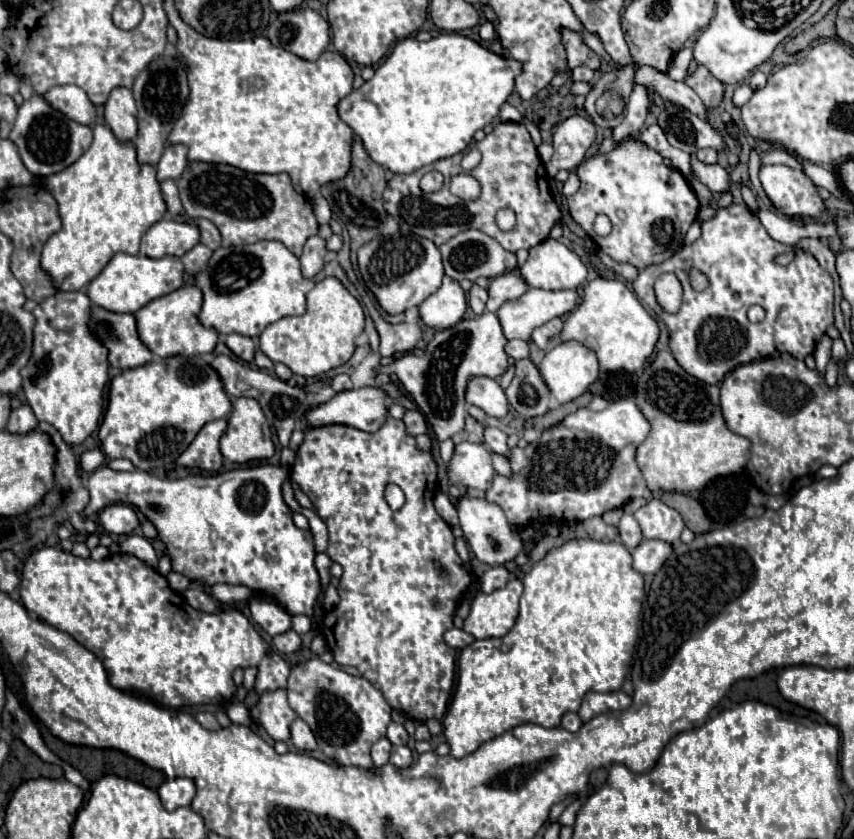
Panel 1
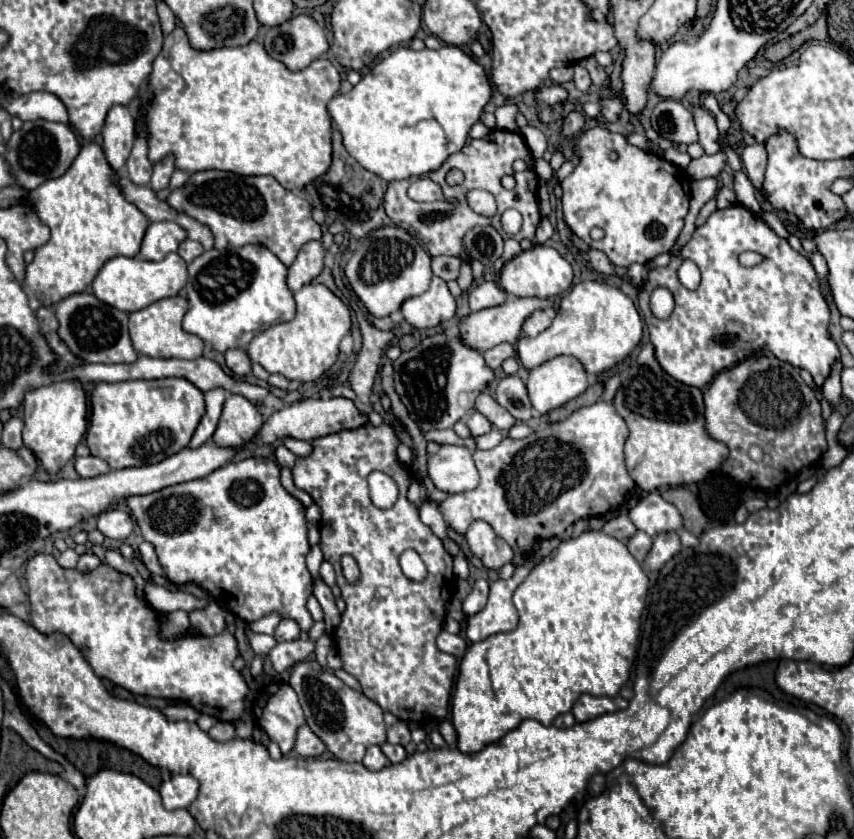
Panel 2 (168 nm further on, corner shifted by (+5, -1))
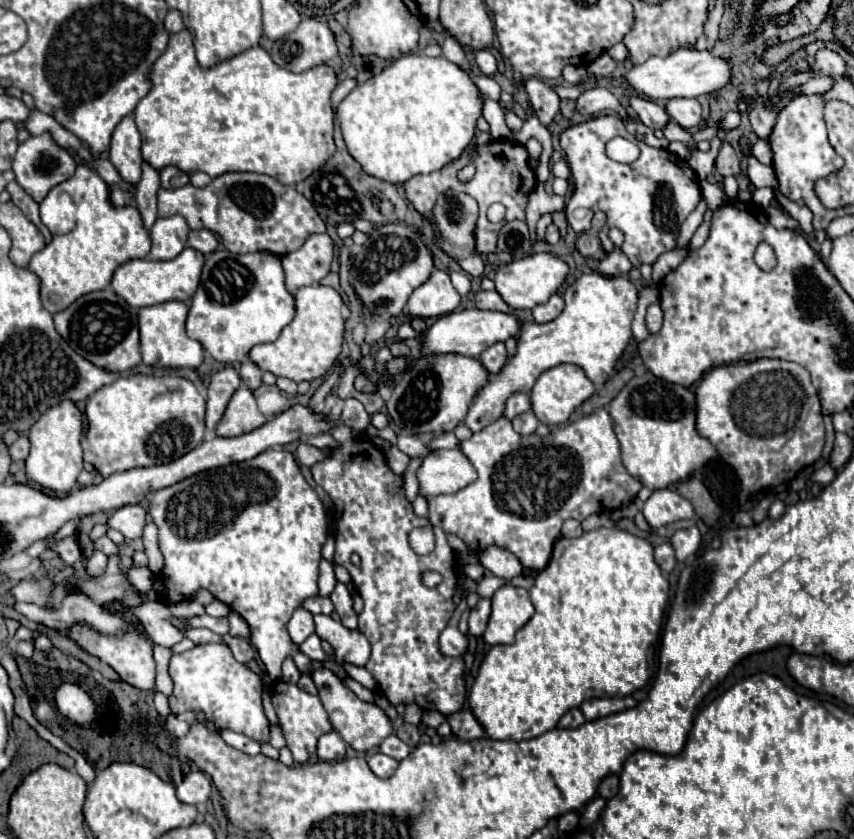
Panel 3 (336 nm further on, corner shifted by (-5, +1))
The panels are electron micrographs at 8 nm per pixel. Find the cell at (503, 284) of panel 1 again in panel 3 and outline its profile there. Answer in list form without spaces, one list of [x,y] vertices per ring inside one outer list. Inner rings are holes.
[[[480,290],[480,292],[476,292],[476,308],[512,312],[512,308],[502,300],[502,296],[496,290]]]

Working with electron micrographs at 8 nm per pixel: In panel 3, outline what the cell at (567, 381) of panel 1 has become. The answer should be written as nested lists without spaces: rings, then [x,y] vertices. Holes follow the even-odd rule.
[[[558,364],[540,374],[540,378],[536,380],[536,384],[530,392],[530,400],[532,400],[532,410],[538,416],[538,420],[548,426],[554,426],[554,424],[566,422],[570,418],[570,414],[592,394],[594,394],[594,384],[590,382],[590,378],[586,376],[586,372],[580,366]]]

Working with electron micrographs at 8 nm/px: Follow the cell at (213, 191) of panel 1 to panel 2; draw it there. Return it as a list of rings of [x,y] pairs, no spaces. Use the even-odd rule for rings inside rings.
[[[220,170],[196,172],[190,174],[190,180],[182,188],[174,188],[166,202],[176,212],[208,226],[214,234],[216,250],[262,244],[276,254],[282,264],[290,266],[300,246],[322,238],[320,224],[312,220],[312,206],[304,198],[282,188],[272,176],[238,176]]]

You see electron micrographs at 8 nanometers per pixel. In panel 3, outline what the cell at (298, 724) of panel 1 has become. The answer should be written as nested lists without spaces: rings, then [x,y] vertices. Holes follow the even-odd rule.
[[[326,732],[318,738],[316,754],[320,760],[326,760],[326,762],[340,760],[346,756],[346,744],[342,742],[342,738],[336,732]]]

